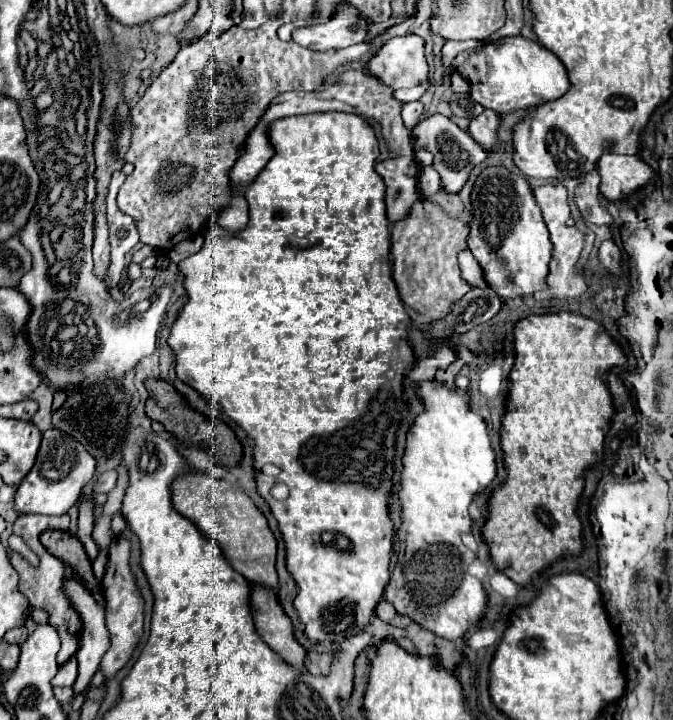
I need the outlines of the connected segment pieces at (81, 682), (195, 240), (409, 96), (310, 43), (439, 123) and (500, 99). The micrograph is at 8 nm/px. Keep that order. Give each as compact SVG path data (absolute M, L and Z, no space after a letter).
M66 567L65 580L63 590L71 602L71 606L79 612L79 618L81 618L81 624L83 624L81 638L79 638L79 650L77 650L79 676L77 676L77 682L73 684L73 690L85 692L93 674L99 670L99 662L105 656L105 650L109 650L109 630L105 626L105 608L93 598L91 592L73 578L72 570L69 567Z
M193 236L193 238L189 238L189 240L183 240L183 242L179 242L179 244L169 252L169 260L171 260L173 264L179 264L179 262L185 260L187 256L197 254L203 246L205 246L205 238L203 238L203 236Z
M427 80L427 82L423 82L421 86L415 86L415 88L403 88L403 90L395 90L394 97L399 98L401 102L413 102L413 100L421 100L421 96L425 94L425 92L429 92L431 90L431 82Z
M339 4L329 22L299 28L293 32L293 40L317 52L347 48L367 40L367 20L357 12L357 8Z
M433 114L429 118L423 118L413 128L413 138L415 138L415 150L427 148L435 156L433 168L441 174L441 182L443 182L443 188L447 192L459 192L465 186L465 182L469 180L471 170L489 158L489 152L485 152L481 148L481 144L477 144L471 138L469 132L461 130L453 120L449 120L443 114Z
M523 36L501 38L487 42L477 52L459 54L453 62L455 70L471 84L471 96L483 108L491 108L497 114L511 114L515 110L531 110L549 100L561 98L571 90L571 82L563 62L545 46L527 40Z

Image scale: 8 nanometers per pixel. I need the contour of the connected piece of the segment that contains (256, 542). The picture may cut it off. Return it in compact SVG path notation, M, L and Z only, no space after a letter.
M193 472L189 478L185 476L173 484L173 506L179 514L199 526L203 534L219 544L233 570L237 570L249 582L265 586L267 590L279 590L275 572L275 536L269 530L265 516L243 490L233 490L233 486L225 480L215 480L207 474Z

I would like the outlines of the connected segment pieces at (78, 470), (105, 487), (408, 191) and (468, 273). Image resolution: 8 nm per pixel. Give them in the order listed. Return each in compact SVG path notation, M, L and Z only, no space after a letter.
M51 428L43 432L43 442L35 466L19 484L19 490L15 494L15 510L61 516L79 502L83 486L93 478L93 474L95 474L95 460L85 452L85 448L69 434L61 434L61 430Z
M107 470L99 476L99 480L95 480L93 484L93 492L99 494L99 492L111 492L117 484L117 472L115 470Z
M397 156L389 158L377 164L377 172L385 180L387 194L385 194L385 204L387 204L387 218L391 222L397 222L409 214L411 204L419 198L417 192L417 176L419 176L419 166L415 158L409 156Z
M463 250L459 254L459 268L461 268L461 276L471 284L471 286L477 286L477 288L485 288L487 282L483 278L483 270L481 266L477 266L473 254L469 250Z

